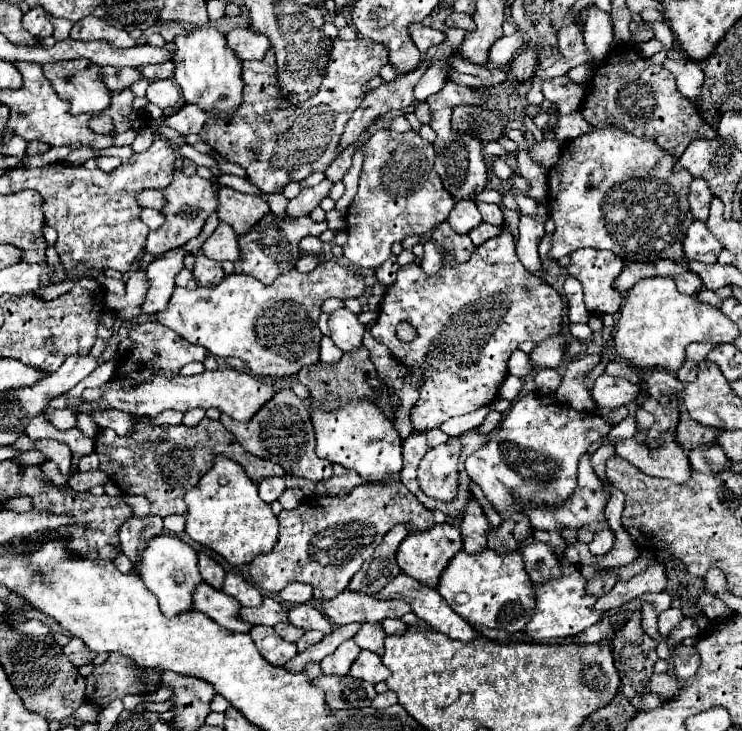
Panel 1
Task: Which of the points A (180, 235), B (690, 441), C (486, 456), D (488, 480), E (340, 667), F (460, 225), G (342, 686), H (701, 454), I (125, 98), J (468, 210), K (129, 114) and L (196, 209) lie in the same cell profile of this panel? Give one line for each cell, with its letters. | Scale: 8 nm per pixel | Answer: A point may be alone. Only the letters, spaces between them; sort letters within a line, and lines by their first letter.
A L
B
C D
E
F J
G
H
I K

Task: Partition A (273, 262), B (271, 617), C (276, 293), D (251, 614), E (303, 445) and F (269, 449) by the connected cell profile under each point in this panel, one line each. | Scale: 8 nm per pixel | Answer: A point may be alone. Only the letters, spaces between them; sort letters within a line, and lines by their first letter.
A
B D
C
E F

